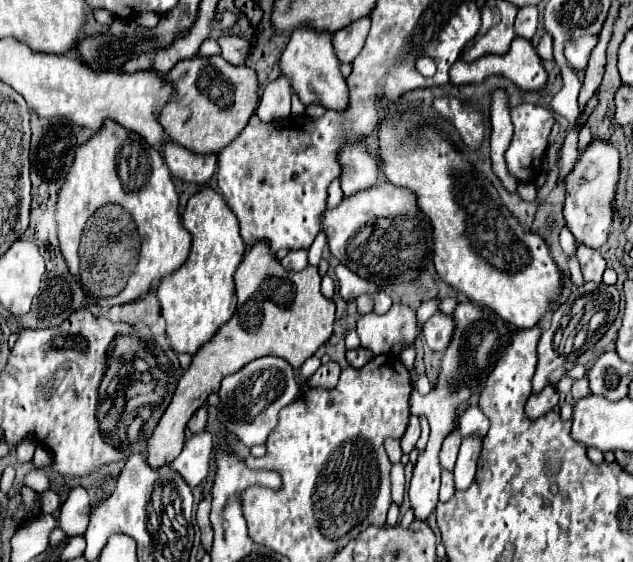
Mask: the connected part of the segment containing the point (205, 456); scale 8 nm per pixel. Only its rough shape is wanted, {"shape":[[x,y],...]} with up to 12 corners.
{"shape":[[192,435],[174,469],[198,487],[210,469],[212,435]]}

